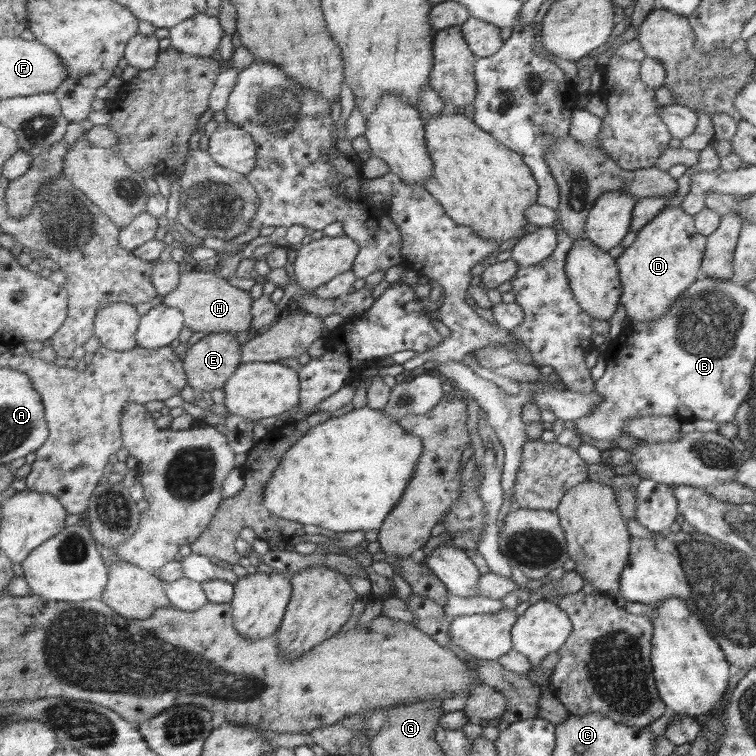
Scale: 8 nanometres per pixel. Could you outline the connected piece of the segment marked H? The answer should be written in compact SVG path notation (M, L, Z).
M184 268L179 286L163 296L163 304L178 308L184 312L184 326L195 332L236 333L241 330L253 330L251 309L254 300L249 291L231 286L217 271L203 272Z

